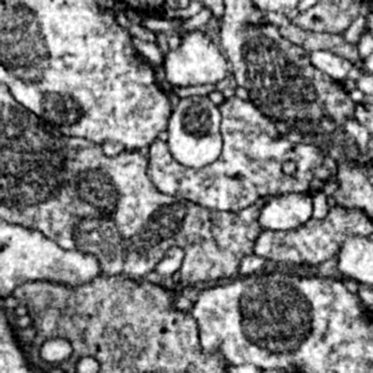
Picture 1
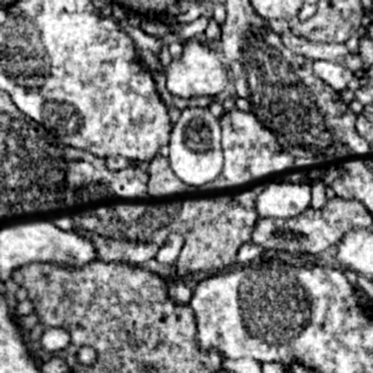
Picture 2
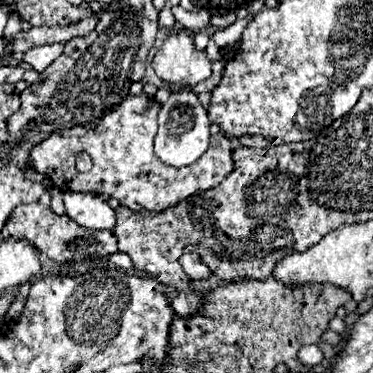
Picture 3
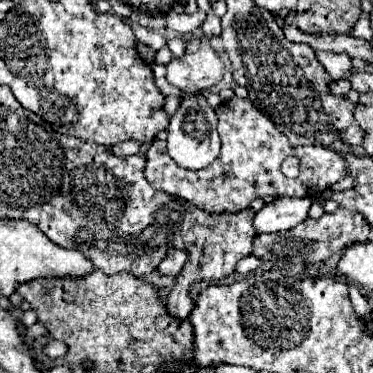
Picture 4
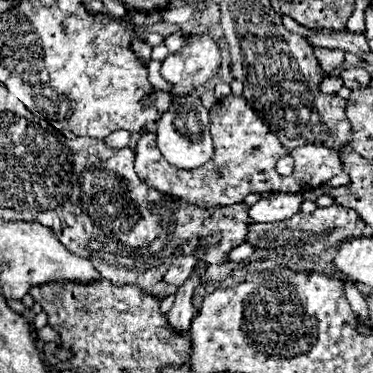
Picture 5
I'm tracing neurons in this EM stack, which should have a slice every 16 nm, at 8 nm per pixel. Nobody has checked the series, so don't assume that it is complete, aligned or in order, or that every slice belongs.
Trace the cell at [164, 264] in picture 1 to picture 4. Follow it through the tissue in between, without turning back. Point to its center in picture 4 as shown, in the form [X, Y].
[174, 263]

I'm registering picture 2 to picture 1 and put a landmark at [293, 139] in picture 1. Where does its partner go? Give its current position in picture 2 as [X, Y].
[294, 152]

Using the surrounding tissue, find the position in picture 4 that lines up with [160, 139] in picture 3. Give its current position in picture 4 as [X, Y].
[215, 140]

